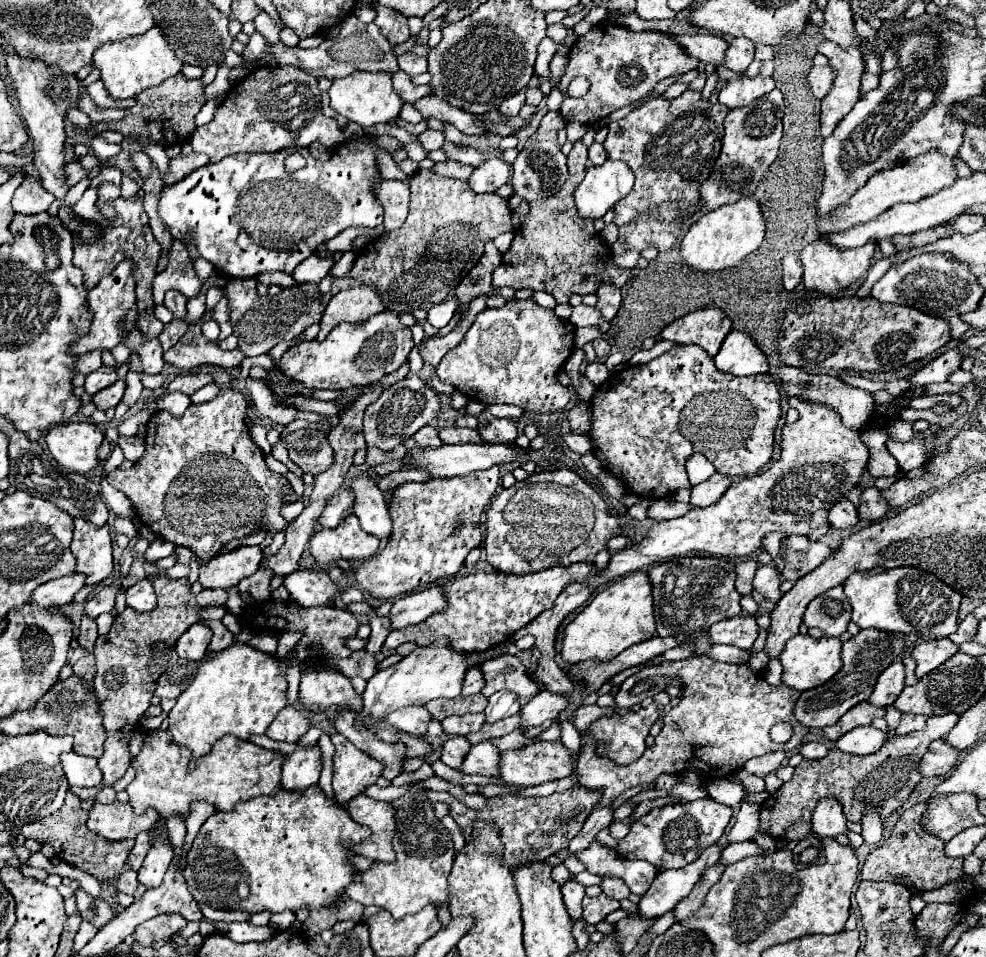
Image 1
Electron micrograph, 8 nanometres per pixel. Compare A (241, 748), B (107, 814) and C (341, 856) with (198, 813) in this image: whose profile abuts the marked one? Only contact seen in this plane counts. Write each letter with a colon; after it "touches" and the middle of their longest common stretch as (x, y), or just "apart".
A: touches (197, 802)
B: apart
C: touches (199, 829)

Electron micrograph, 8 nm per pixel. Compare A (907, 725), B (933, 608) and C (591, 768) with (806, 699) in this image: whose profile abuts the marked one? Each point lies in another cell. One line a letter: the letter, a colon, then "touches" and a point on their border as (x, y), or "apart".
A: apart
B: touches (884, 631)
C: touches (796, 718)

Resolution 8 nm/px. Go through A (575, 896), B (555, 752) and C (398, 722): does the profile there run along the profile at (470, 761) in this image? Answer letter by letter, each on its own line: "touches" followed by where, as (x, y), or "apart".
A: apart
B: touches (498, 764)
C: apart

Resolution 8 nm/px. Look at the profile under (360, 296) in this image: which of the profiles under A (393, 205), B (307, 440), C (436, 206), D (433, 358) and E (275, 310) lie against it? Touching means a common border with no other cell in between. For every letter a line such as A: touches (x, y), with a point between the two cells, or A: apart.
A: apart
B: apart
C: touches (377, 293)
D: apart
E: touches (324, 311)

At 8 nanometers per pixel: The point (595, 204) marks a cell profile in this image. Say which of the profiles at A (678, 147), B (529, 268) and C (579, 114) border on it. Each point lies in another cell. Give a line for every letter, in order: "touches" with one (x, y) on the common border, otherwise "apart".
A: touches (633, 178)
B: touches (574, 198)
C: apart

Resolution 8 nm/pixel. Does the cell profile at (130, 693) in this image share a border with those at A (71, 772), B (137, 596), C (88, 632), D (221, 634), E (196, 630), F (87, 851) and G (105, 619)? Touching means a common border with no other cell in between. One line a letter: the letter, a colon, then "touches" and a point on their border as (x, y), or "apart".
A: touches (92, 786)
B: touches (152, 608)
C: touches (94, 643)
D: touches (210, 618)
E: touches (180, 637)
F: touches (75, 795)
G: touches (110, 627)

